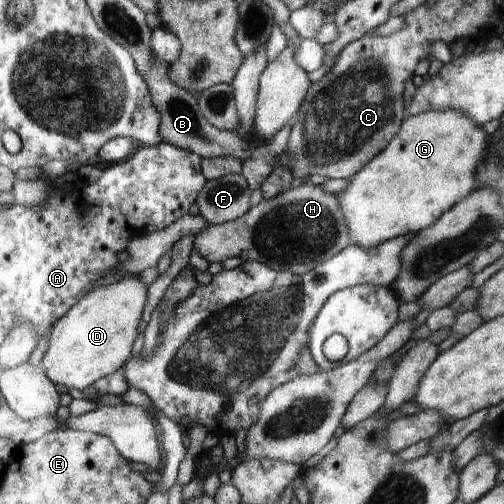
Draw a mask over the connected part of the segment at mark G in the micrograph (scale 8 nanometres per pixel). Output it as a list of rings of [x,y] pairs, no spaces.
[[[460,110],[426,111],[406,117],[393,141],[365,169],[354,174],[350,184],[338,193],[348,223],[352,245],[374,248],[382,242],[420,232],[436,224],[442,214],[480,187],[480,156],[484,154],[486,134],[468,114]]]

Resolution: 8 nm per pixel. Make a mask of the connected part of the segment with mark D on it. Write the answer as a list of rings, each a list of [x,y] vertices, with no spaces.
[[[136,275],[124,278],[115,283],[94,287],[86,293],[68,313],[56,321],[50,330],[48,350],[41,361],[43,369],[54,382],[69,388],[71,392],[79,394],[84,388],[92,386],[98,378],[112,376],[116,370],[120,370],[129,360],[132,354],[136,337],[139,336],[140,318],[146,306],[146,290],[148,285],[142,282]]]

